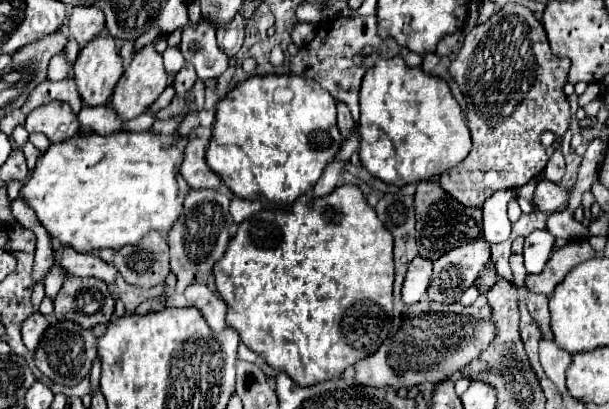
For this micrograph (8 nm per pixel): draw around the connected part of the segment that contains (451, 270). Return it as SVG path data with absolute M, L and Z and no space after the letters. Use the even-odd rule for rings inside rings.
M484 238L462 244L434 262L434 280L428 288L430 300L444 304L458 302L466 288L474 284L480 270L490 260L490 244Z

